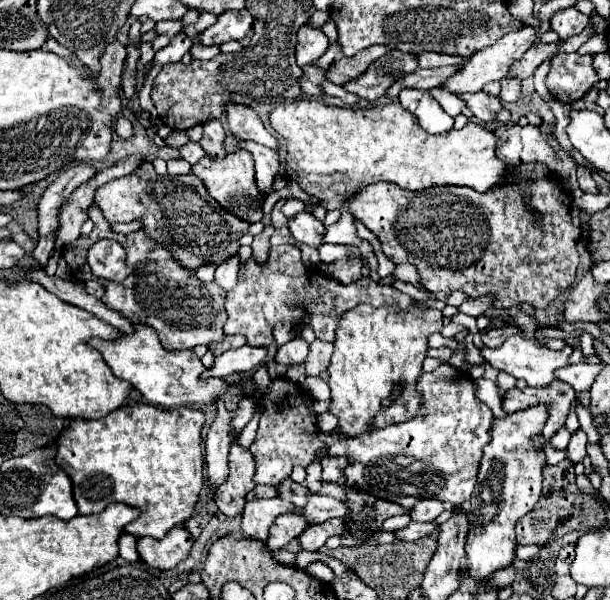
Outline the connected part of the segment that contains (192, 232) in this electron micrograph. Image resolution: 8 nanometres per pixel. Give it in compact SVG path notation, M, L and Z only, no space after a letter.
M143 161L131 175L109 181L95 193L95 203L101 207L109 223L131 223L137 221L141 229L147 231L149 239L155 239L159 245L167 245L169 251L191 271L207 265L213 257L213 263L219 265L231 259L239 251L239 239L249 231L249 223L223 211L215 199L203 187L203 181L189 175L165 175L159 177L149 161Z

